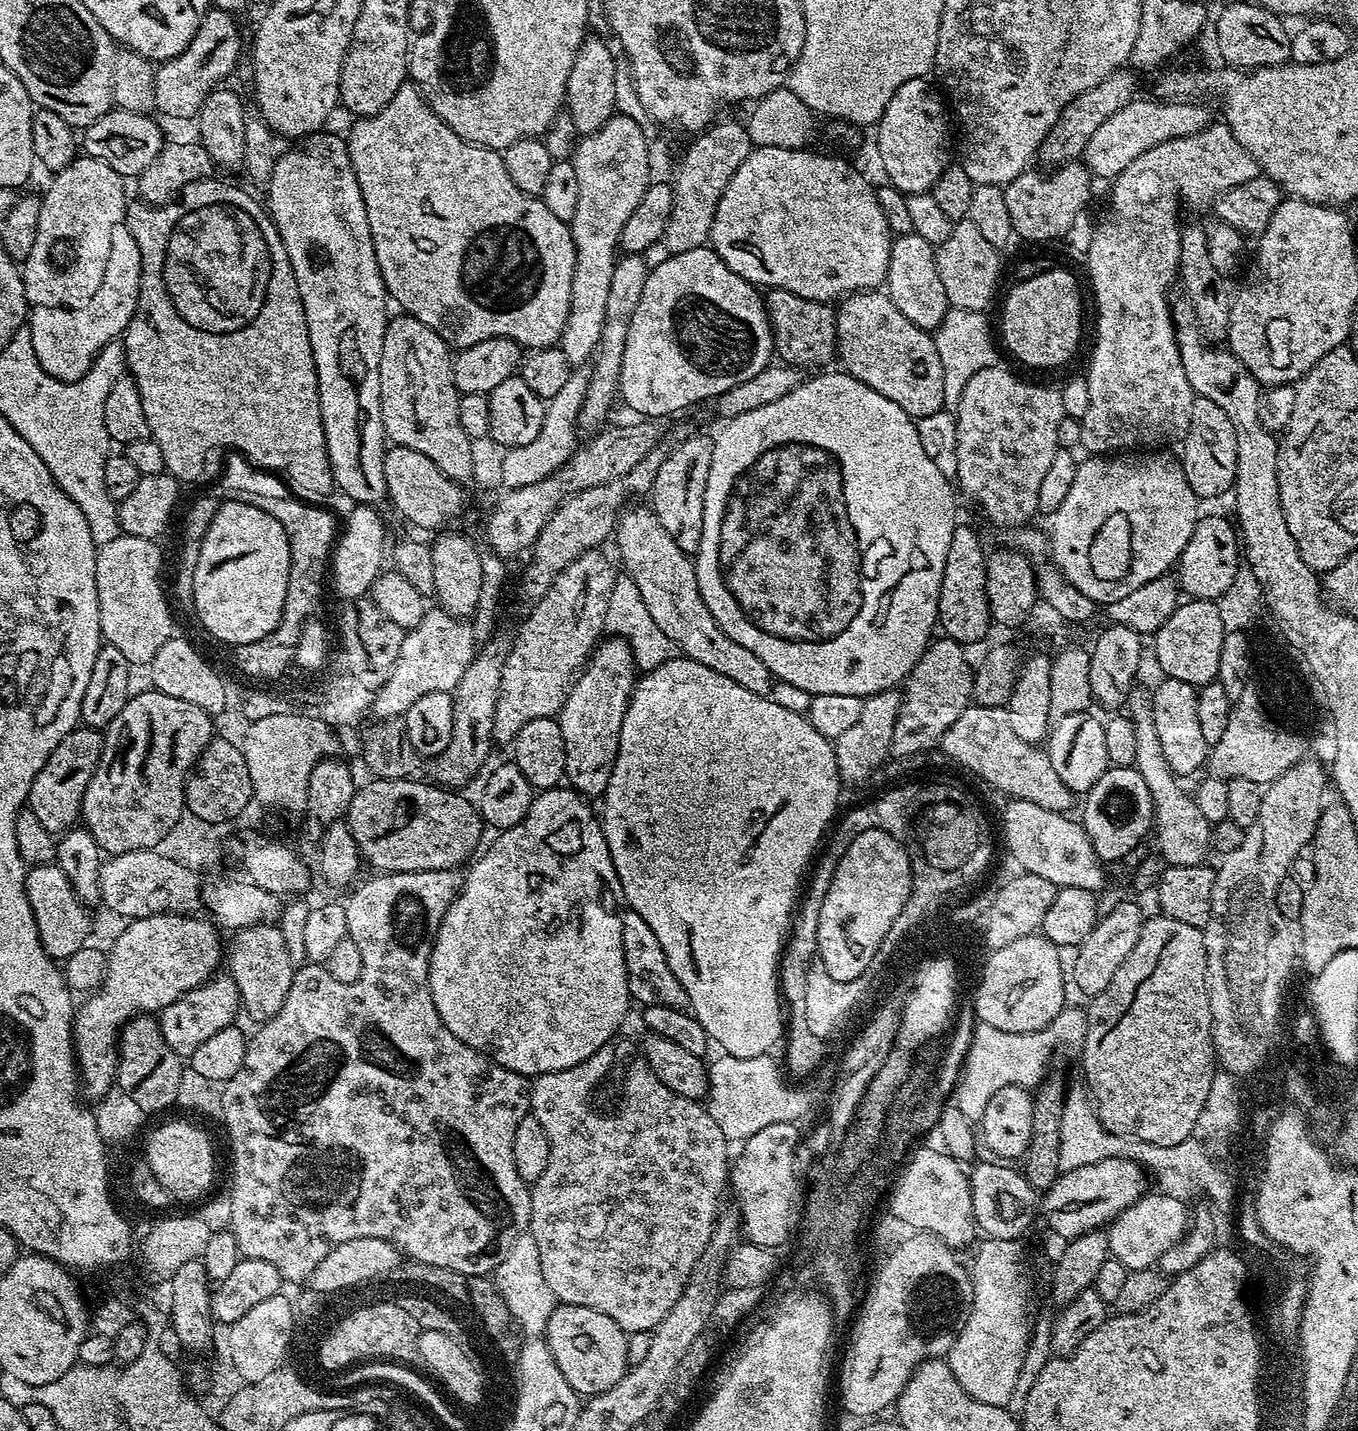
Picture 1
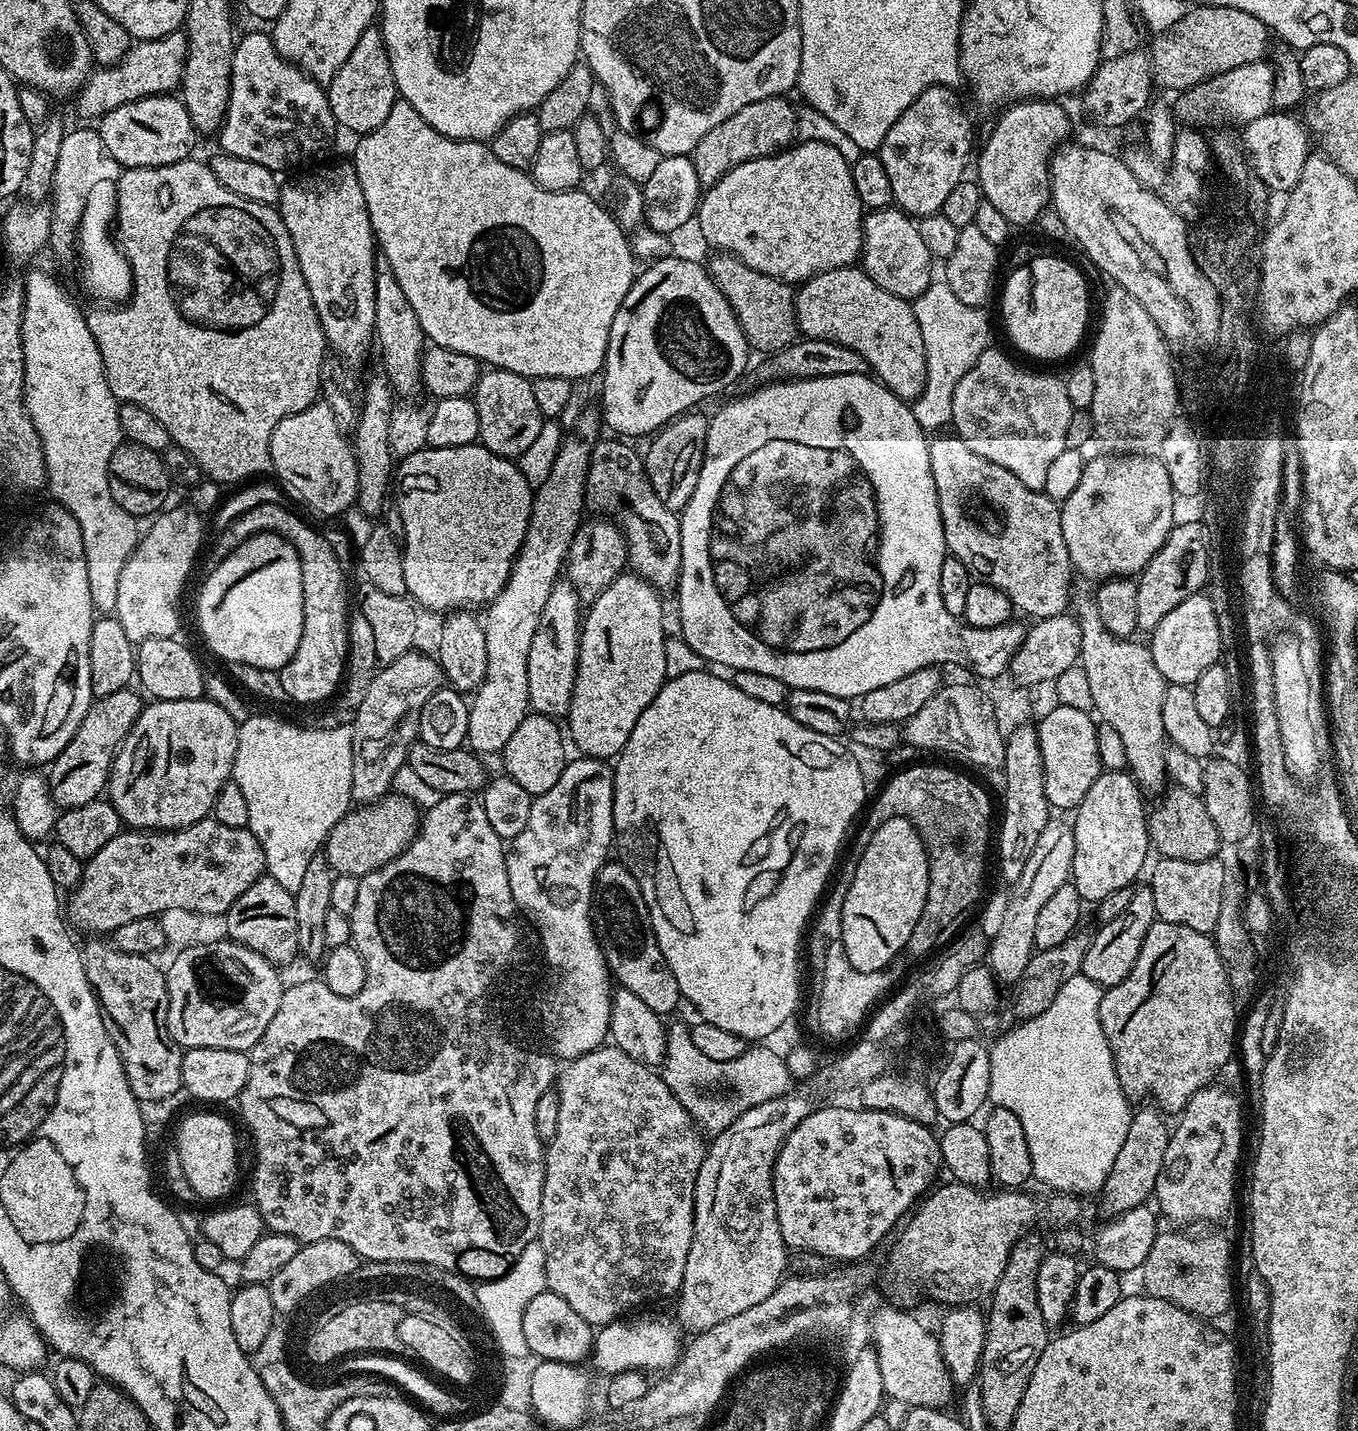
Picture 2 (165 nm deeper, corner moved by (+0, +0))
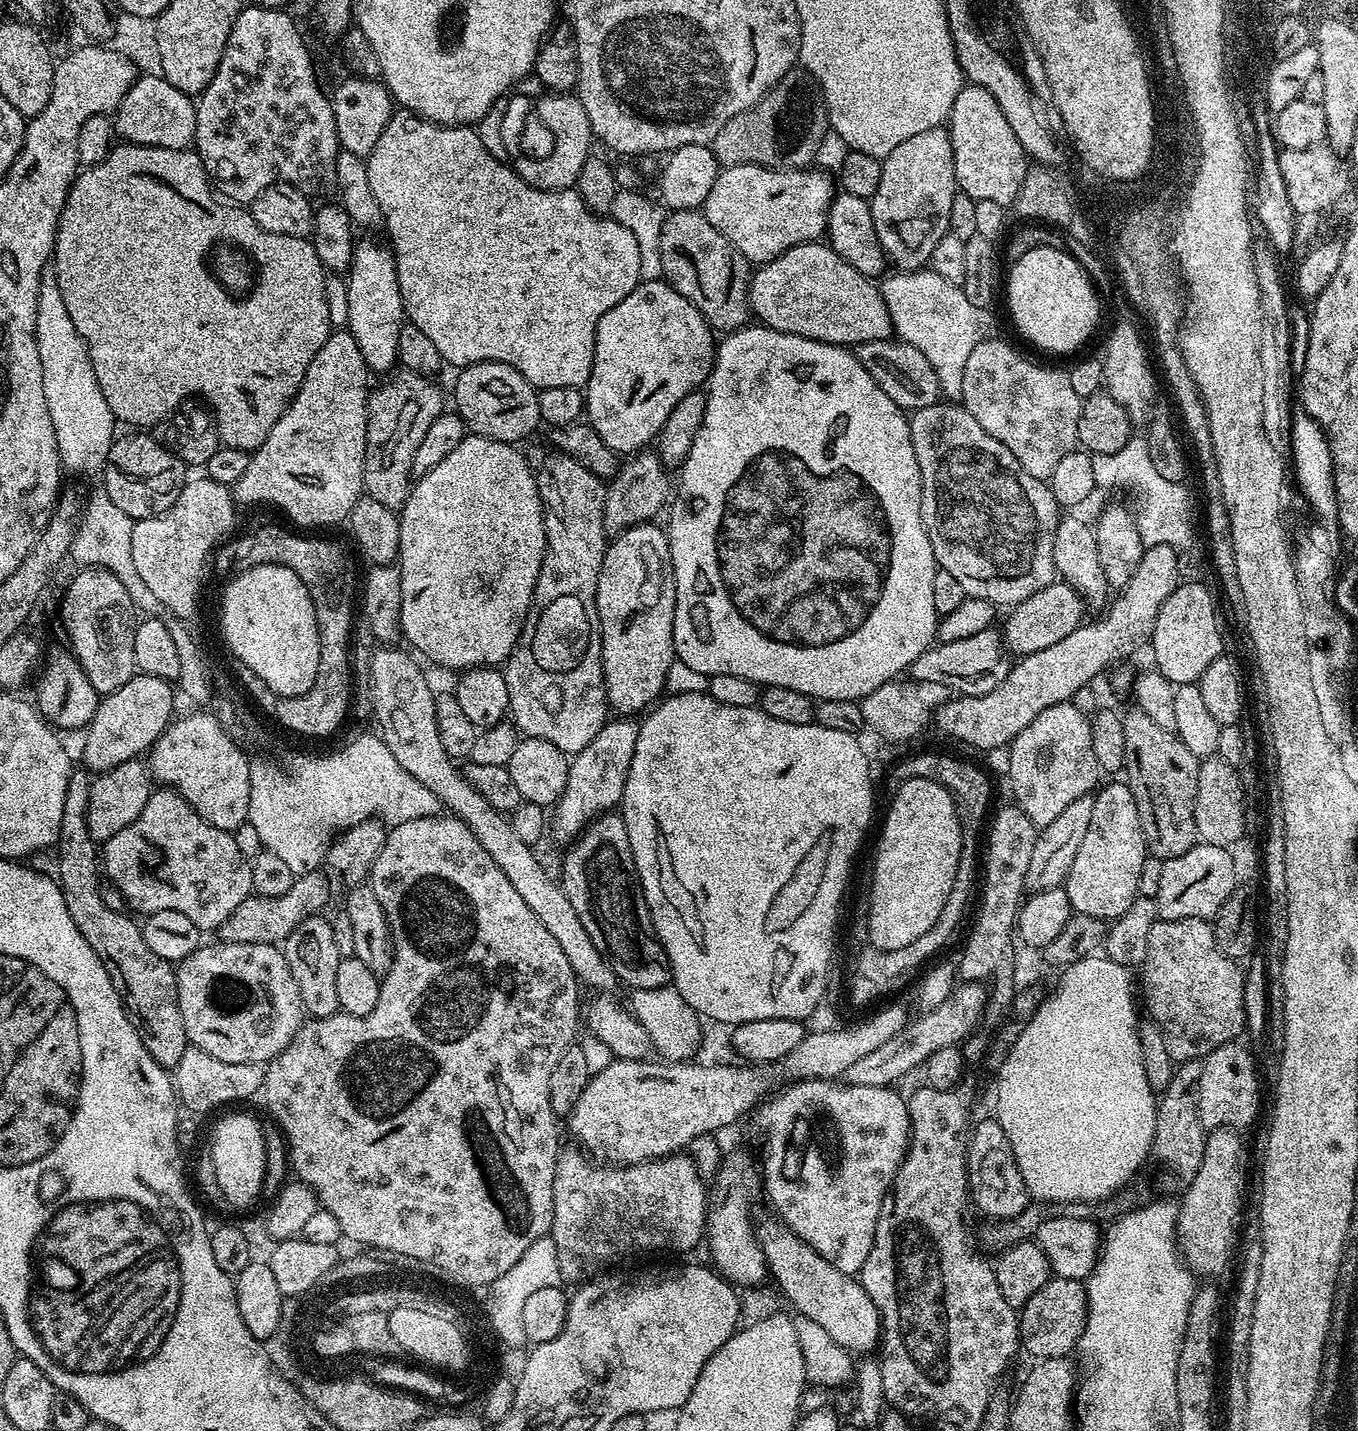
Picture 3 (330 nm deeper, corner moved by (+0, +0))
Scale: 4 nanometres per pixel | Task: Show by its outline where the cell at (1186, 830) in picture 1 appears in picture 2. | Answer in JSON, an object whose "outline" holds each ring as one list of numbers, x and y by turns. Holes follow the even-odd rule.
{"outline":[[1091,595,1075,597,1074,615,1082,634,1078,664,1086,670,1090,690,1094,693,1095,715,1118,730,1122,747,1126,749,1130,775,1141,789,1145,793,1159,793,1168,780,1166,754,1170,741,1162,726,1162,694,1166,681,1158,674,1158,666,1154,666,1151,647,1147,643,1139,644,1136,638,1110,634]]}

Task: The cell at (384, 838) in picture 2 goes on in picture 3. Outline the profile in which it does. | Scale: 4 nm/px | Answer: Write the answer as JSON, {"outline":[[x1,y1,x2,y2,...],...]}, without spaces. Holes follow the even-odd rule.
{"outline":[[323,871,306,872,295,877,293,885,286,894,277,897,264,897,257,894,247,896,226,918,226,922,219,928,218,936,225,944,274,944,279,945,288,939,288,935,307,918,315,916,328,900,329,877]]}

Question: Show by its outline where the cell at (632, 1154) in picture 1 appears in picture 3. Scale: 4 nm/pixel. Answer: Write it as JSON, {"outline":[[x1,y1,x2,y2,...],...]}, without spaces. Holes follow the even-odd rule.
{"outline":[[561,1151,554,1174,550,1235,554,1246,558,1246,561,1281,568,1283,569,1280,576,1286,607,1269,604,1268,607,1264,624,1260,635,1252,688,1252,699,1240,701,1243,706,1234,709,1207,706,1182,698,1174,691,1155,673,1154,657,1160,644,1160,640,1164,601,1166,599,1163,588,1164,589,1157,580,1152]]}

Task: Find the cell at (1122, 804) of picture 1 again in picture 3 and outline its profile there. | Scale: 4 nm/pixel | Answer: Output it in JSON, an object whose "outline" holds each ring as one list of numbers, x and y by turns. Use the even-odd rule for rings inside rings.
{"outline":[[1127,783,1108,784,1102,788,1095,793,1094,811,1090,813,1090,826,1086,830,1086,838,1082,838,1082,846,1078,846,1078,855,1074,857,1074,866,1070,866,1070,874,1062,886,1070,898,1073,913,1090,914,1092,918,1111,922,1126,914,1126,910,1130,910,1134,898,1139,893,1146,849,1134,794]]}

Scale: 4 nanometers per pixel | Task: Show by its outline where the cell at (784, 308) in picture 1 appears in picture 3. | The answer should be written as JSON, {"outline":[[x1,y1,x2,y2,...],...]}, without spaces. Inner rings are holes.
{"outline":[[669,211,665,215,661,228,661,260,663,279,703,314,709,328,727,334,749,323,750,265,734,245,710,226,703,211]]}

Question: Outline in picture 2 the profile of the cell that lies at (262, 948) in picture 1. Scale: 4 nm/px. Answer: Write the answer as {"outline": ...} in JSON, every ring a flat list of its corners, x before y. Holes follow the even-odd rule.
{"outline":[[261,876,225,912,227,937,262,954,272,964,283,966,290,963,300,952,295,901,295,893,286,890,272,876]]}

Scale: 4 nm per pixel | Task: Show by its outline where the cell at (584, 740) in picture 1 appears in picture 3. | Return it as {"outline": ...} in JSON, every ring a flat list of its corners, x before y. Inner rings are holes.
{"outline":[[649,522,615,533,604,549,602,570,598,574,596,605,600,619,604,689,609,709,624,718,636,714,632,712,643,713,665,691,666,670,670,670,676,659,676,579,668,533,658,525]]}

